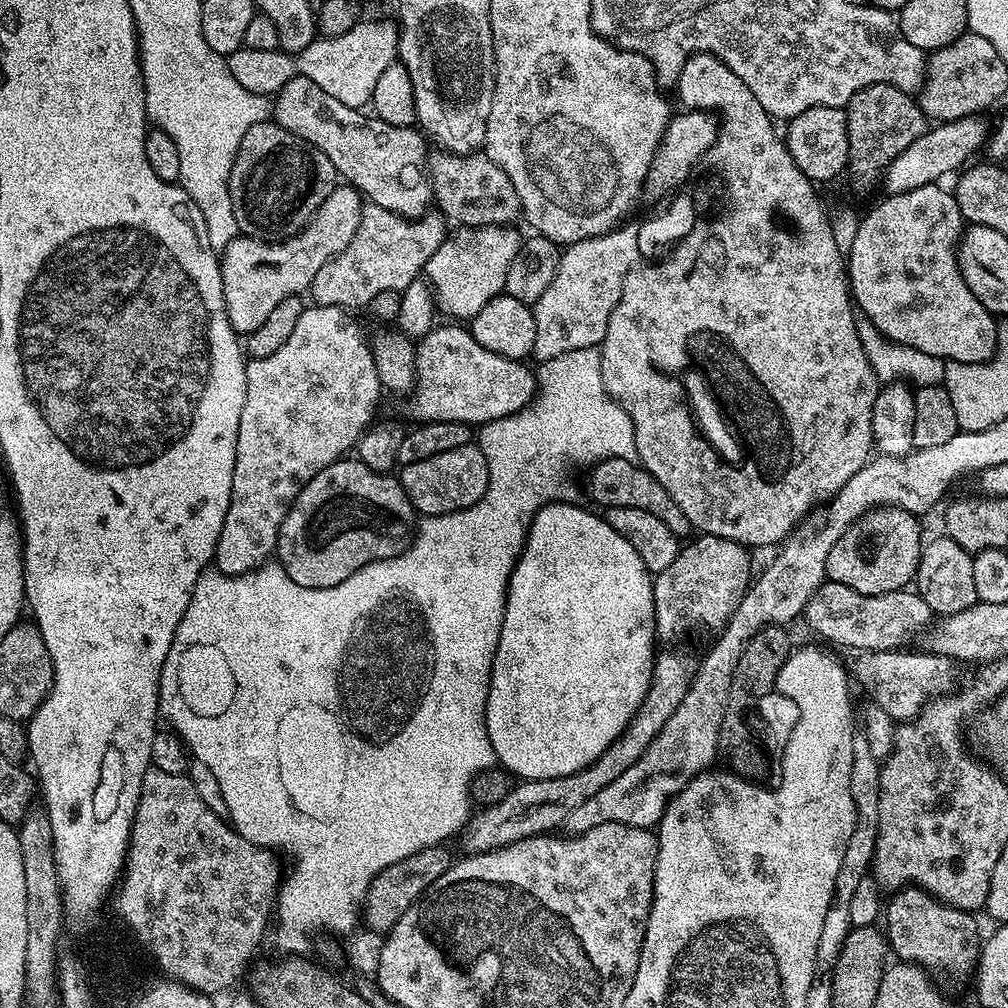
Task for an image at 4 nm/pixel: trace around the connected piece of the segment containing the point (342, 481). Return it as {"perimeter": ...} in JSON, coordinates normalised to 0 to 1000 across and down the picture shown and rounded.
{"perimeter":[[[355,454],[323,462],[296,490],[274,535],[273,555],[296,581],[326,583],[372,556],[391,554],[409,540],[415,509],[392,471],[367,466]]]}

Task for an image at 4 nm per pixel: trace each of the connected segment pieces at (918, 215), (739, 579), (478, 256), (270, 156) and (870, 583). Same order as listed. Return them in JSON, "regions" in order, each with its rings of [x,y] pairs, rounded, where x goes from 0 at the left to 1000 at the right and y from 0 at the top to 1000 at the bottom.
{"regions":[[[[927,182],[902,190],[886,190],[878,193],[878,198],[867,203],[858,214],[856,212],[846,246],[839,255],[843,293],[851,310],[858,313],[878,336],[933,353],[938,359],[979,361],[990,348],[990,317],[966,296],[962,284],[958,284],[954,276],[948,247],[956,233],[958,219],[950,208],[947,193],[933,186],[937,185]]],[[[701,530],[689,534],[688,540],[680,539],[669,558],[650,568],[647,576],[651,629],[656,636],[671,635],[686,623],[718,624],[748,574],[739,541]]],[[[506,224],[462,226],[453,225],[450,232],[445,231],[438,242],[431,250],[422,266],[421,272],[431,291],[431,298],[438,311],[443,310],[443,314],[452,317],[467,317],[476,309],[482,300],[500,288],[504,268],[511,254],[517,248],[518,234]]],[[[269,118],[256,121],[244,129],[226,178],[235,227],[253,238],[286,238],[307,222],[334,182],[331,161],[315,145],[288,133]]],[[[870,502],[854,516],[847,517],[838,529],[827,538],[823,546],[823,554],[819,554],[820,574],[835,577],[835,581],[843,581],[843,585],[851,585],[851,589],[879,589],[900,584],[908,576],[912,565],[915,543],[913,536],[913,520],[910,509],[900,508],[892,502]]]]}

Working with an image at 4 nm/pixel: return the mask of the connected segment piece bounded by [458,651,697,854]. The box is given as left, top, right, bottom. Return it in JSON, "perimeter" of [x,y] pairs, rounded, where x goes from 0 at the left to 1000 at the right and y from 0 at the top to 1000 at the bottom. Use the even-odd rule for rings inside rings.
{"perimeter":[[[656,646],[647,660],[647,680],[639,689],[639,695],[633,700],[630,710],[625,712],[617,728],[603,743],[585,760],[573,764],[569,768],[562,768],[558,772],[538,772],[537,774],[516,774],[509,777],[508,782],[492,798],[485,798],[469,805],[463,817],[455,826],[454,834],[464,847],[473,845],[489,845],[495,841],[506,839],[515,833],[527,829],[547,826],[559,818],[565,804],[577,800],[577,796],[589,792],[593,784],[605,780],[613,768],[621,768],[637,748],[649,736],[649,732],[665,716],[665,708],[673,704],[677,692],[681,692],[681,685],[690,670],[691,656],[683,651],[666,651]]]}

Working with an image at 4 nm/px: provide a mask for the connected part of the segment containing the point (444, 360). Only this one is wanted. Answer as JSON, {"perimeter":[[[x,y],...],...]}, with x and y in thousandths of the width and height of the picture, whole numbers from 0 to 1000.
{"perimeter":[[[452,319],[442,320],[446,321],[438,320],[430,324],[429,328],[424,329],[413,341],[413,383],[407,391],[410,418],[434,417],[475,423],[494,415],[502,415],[528,400],[533,392],[532,374],[529,366],[523,365],[523,360],[498,355],[482,347],[482,343],[474,343],[474,339],[463,324],[455,325],[457,322]]]}

